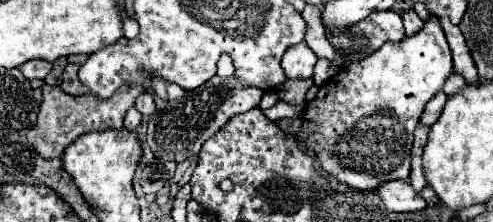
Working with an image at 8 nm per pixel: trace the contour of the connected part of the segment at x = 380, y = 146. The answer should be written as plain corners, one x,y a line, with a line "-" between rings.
431,16
415,36
407,36
401,42
385,42
369,58
337,70
329,82
319,88
315,100
307,102
297,140
317,154
317,160
327,174
355,190
367,192
377,190
381,184
391,180
409,180
413,130
421,122
425,104
443,90
443,84
451,72
451,50
437,18

